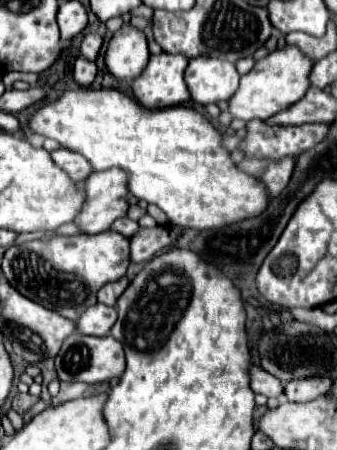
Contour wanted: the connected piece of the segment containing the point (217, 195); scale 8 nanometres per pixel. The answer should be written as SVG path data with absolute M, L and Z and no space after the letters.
M76 89L66 91L56 101L40 107L30 117L30 127L34 133L56 139L62 147L82 153L92 163L94 171L110 167L130 171L130 193L146 203L158 205L168 215L172 225L198 231L218 229L254 215L258 217L270 203L264 183L236 167L230 151L222 145L222 133L202 113L182 105L168 109L146 109L116 89Z

